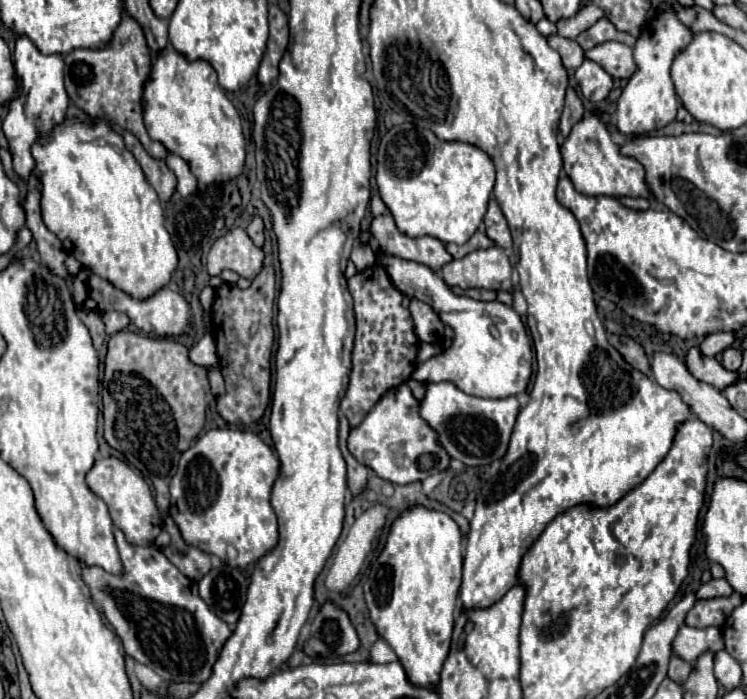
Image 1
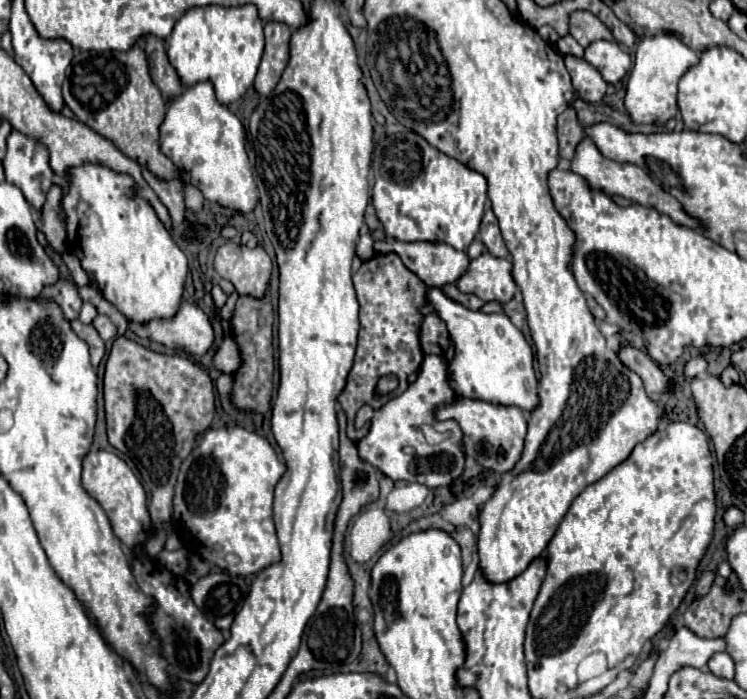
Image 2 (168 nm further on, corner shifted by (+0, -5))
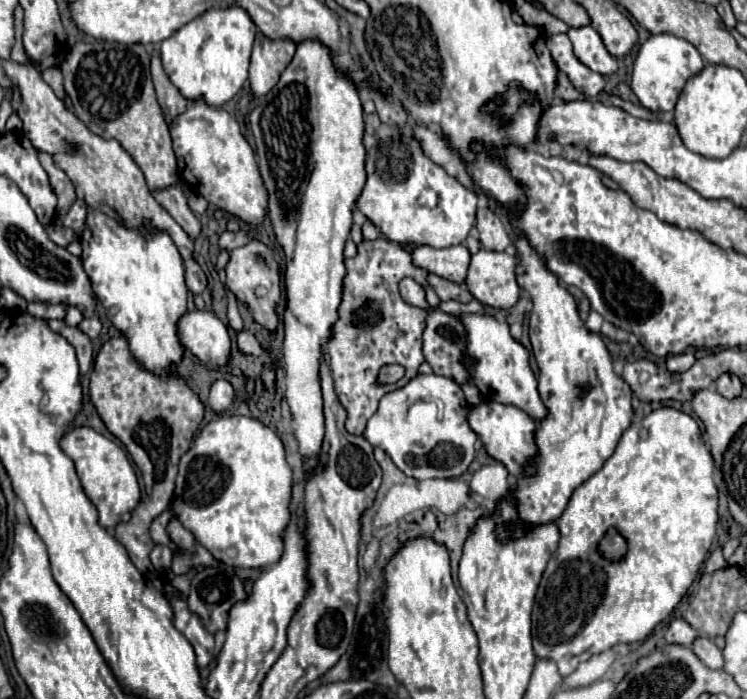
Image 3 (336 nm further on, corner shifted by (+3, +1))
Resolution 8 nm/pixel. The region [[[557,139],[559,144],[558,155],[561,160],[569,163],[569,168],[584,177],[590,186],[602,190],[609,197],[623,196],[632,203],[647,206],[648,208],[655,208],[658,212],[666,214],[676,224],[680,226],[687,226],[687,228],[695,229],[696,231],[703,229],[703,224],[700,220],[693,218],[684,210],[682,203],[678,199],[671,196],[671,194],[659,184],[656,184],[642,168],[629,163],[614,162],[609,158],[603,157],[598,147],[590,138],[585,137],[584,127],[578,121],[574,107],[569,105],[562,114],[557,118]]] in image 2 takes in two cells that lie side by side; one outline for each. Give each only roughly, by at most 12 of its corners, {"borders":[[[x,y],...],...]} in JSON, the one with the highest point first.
{"borders":[[[574,107],[557,118],[558,155],[570,163],[585,138]],[[590,138],[569,168],[609,197],[655,208],[696,231],[700,220],[642,168],[603,157]]]}

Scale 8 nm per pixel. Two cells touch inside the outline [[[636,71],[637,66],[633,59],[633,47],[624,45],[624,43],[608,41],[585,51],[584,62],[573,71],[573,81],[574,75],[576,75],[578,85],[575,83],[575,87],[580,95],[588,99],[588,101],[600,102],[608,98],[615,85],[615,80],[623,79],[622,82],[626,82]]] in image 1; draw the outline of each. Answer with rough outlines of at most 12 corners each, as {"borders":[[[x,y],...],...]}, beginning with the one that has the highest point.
{"borders":[[[614,41],[585,51],[616,81],[637,71],[633,47]],[[585,58],[573,71],[578,93],[591,102],[607,99],[614,78]]]}

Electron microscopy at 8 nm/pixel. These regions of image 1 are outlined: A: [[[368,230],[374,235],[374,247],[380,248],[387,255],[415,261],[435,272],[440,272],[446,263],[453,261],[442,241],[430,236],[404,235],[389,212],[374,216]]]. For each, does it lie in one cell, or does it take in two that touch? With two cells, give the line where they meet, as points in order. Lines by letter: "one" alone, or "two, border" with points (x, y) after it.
A: one

